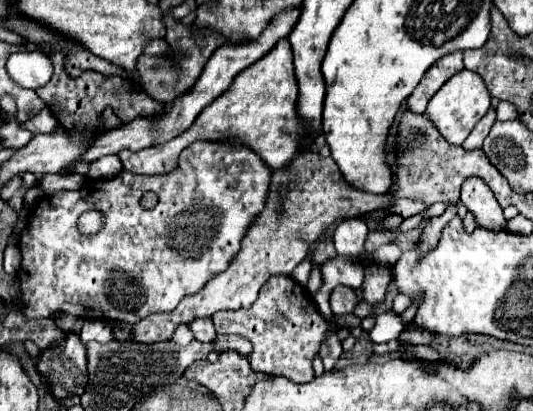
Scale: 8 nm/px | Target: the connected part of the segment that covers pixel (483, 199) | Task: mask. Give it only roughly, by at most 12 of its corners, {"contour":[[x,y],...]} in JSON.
{"contour":[[481,179],[465,181],[461,203],[477,227],[505,229],[503,209]]}

